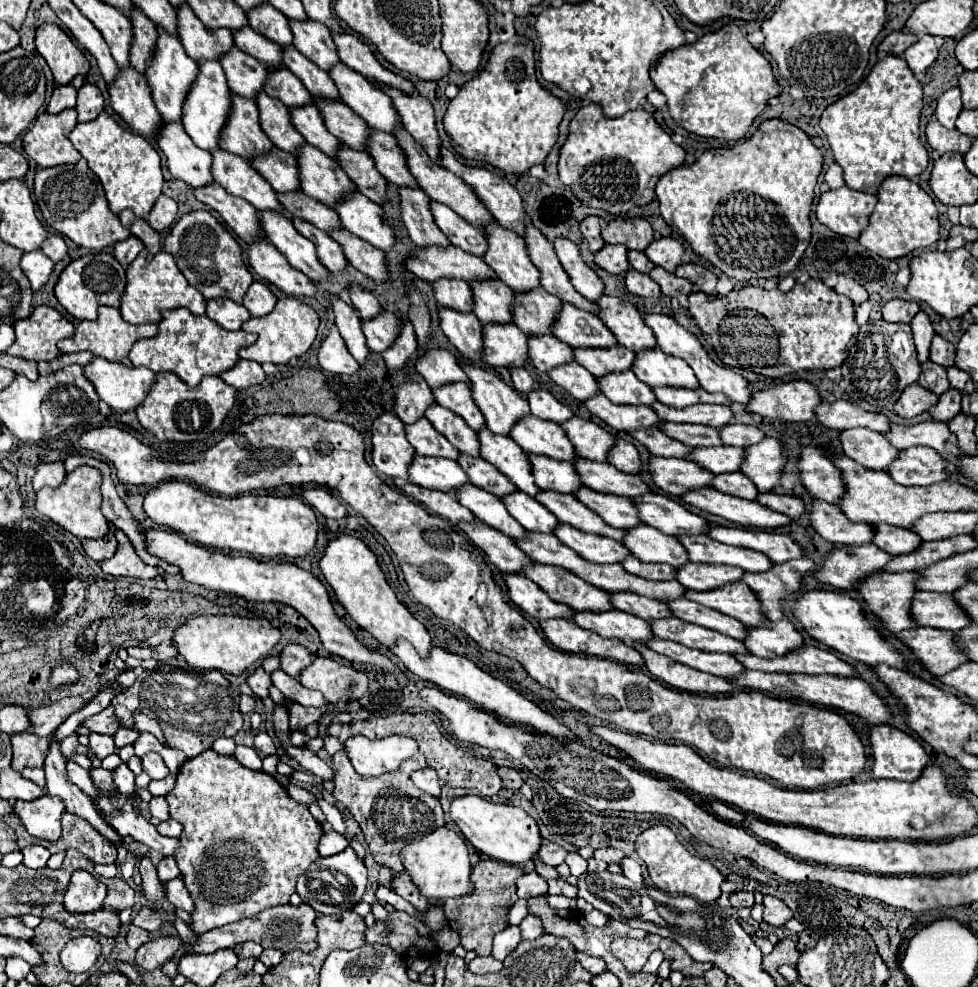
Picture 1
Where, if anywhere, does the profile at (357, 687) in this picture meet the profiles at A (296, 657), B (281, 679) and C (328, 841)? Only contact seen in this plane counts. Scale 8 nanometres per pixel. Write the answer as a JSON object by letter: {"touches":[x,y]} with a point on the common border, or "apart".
{"A":{"touches":[304,667]},"B":{"touches":[313,689]},"C":"apart"}

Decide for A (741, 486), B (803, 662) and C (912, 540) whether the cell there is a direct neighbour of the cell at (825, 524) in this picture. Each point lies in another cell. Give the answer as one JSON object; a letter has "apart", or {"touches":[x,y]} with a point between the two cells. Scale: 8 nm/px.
{"A":"apart","B":"apart","C":{"touches":[874,534]}}

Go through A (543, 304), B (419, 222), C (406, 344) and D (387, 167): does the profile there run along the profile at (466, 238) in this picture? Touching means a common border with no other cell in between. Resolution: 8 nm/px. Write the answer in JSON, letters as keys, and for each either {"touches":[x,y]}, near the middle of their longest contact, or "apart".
{"A":"apart","B":{"touches":[437,224]},"C":"apart","D":"apart"}

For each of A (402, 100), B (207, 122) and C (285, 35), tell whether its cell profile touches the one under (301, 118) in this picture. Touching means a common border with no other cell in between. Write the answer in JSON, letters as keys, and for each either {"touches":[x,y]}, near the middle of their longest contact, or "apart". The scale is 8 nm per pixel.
{"A":"apart","B":"apart","C":"apart"}

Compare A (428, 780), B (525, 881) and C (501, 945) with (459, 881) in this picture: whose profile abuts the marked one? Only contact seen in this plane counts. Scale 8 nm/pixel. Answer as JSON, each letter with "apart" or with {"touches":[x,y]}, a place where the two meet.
{"A":"apart","B":"apart","C":"apart"}

